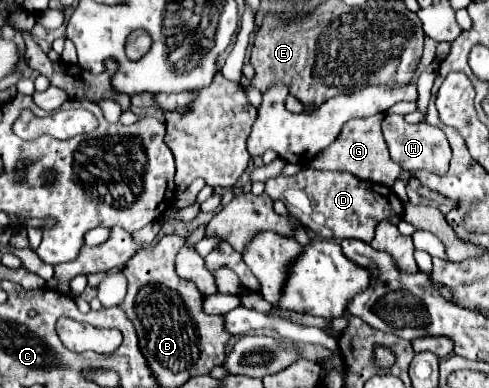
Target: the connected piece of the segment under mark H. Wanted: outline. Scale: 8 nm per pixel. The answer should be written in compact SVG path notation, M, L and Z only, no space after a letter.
M387 114L381 122L385 142L389 146L391 158L403 168L403 170L427 170L433 174L443 176L449 170L449 160L451 160L451 148L445 138L445 134L429 124L407 124L403 116L399 114Z

